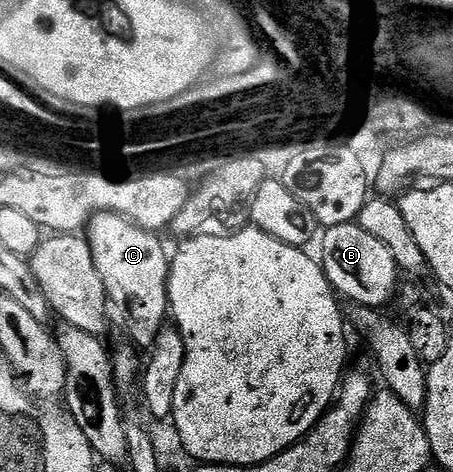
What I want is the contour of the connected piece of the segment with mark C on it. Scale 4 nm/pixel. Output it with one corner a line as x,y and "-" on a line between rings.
99,209
85,225
85,238
112,305
113,319
136,343
136,348
151,348
157,333
166,324
170,306
167,283
171,259
159,239
161,237
154,231
138,226
125,215

